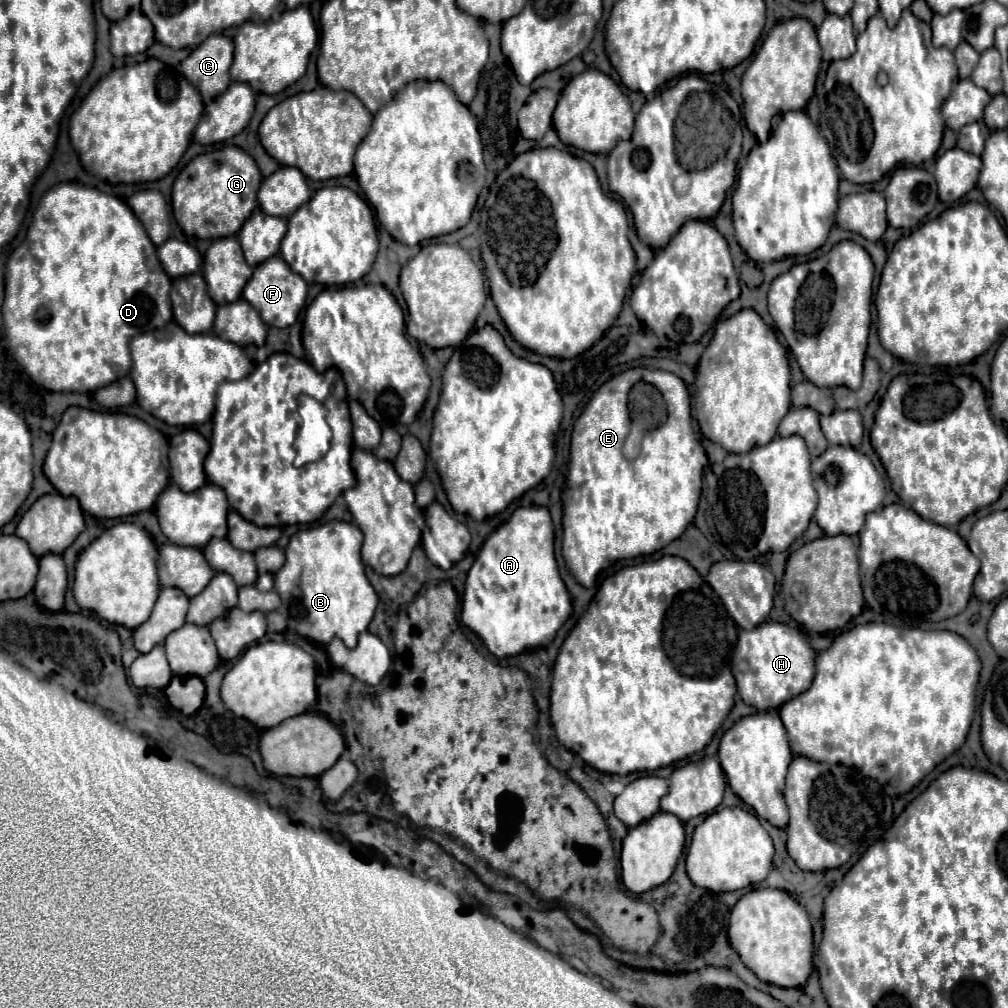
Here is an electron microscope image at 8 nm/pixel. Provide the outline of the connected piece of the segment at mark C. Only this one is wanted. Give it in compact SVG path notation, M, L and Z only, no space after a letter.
M223 34L209 36L183 62L181 72L201 92L203 102L213 100L231 84L229 68L233 64L233 40Z

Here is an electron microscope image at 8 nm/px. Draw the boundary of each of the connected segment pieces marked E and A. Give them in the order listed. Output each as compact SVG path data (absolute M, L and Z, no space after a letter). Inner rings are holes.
M631 368L609 382L605 382L595 396L589 400L585 410L579 414L579 418L573 424L573 434L571 434L571 460L569 460L569 476L567 476L567 488L563 492L563 558L573 572L575 580L581 586L594 586L601 572L619 560L625 558L635 558L635 556L645 556L653 554L661 548L665 548L669 542L679 538L685 528L693 522L699 498L701 498L701 478L703 478L703 466L707 464L707 456L703 446L693 434L691 428L691 406L689 406L689 392L685 382L673 374L673 372L663 372L663 370L649 370L649 368Z
M529 506L517 508L509 518L509 522L500 525L485 542L469 570L463 594L463 610L461 620L473 632L481 636L485 646L497 658L517 656L531 648L541 648L551 642L557 630L567 622L573 612L573 600L559 576L555 562L555 530L545 506Z

